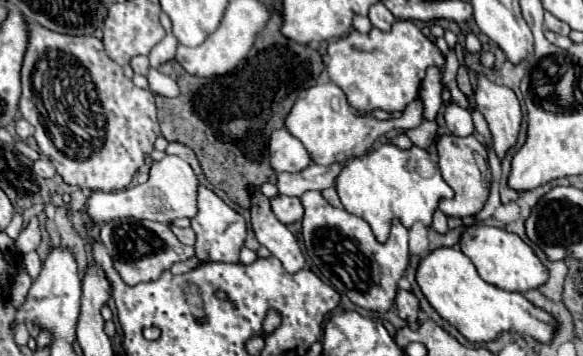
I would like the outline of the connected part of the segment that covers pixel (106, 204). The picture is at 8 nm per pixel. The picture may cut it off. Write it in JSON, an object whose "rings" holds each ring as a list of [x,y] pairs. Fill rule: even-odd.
{"rings":[[[165,156],[163,160],[153,162],[151,172],[149,172],[149,180],[145,184],[121,190],[121,192],[93,192],[85,206],[87,206],[87,214],[95,220],[95,222],[109,222],[115,218],[147,218],[147,220],[155,220],[155,222],[163,222],[169,224],[177,218],[193,218],[197,212],[197,188],[199,188],[199,180],[193,172],[193,168],[181,160],[179,156]]]}

